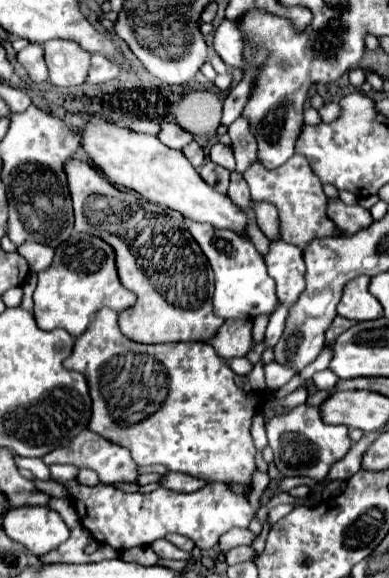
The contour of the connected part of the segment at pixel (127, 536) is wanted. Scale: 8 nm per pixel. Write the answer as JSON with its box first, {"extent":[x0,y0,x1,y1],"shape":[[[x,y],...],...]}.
{"extent":[67,481,255,551],"shape":[[[77,481],[67,483],[71,501],[81,517],[81,525],[97,539],[101,545],[109,545],[115,551],[127,551],[137,545],[151,545],[155,539],[165,537],[167,533],[179,533],[201,549],[213,549],[219,543],[219,537],[233,527],[245,529],[255,509],[249,503],[245,493],[235,493],[229,485],[207,483],[205,487],[193,493],[177,493],[169,489],[155,489],[153,493],[123,493],[111,485],[87,487]]]}

